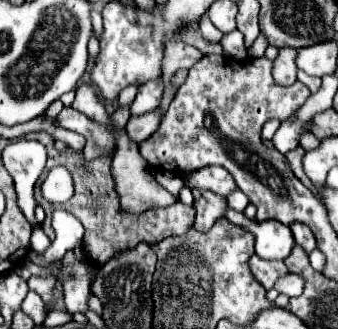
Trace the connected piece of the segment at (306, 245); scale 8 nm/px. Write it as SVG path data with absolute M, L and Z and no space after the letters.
M292 223L292 225L290 225L290 229L292 229L292 235L294 235L296 243L298 243L298 245L300 245L306 253L310 253L310 251L316 247L314 233L310 231L310 227L308 227L308 225L302 225L302 223Z

